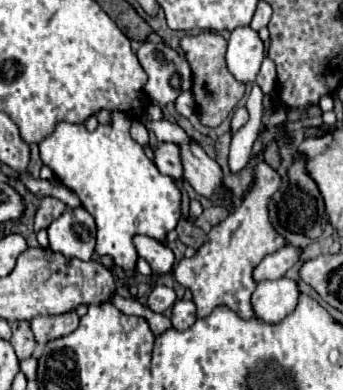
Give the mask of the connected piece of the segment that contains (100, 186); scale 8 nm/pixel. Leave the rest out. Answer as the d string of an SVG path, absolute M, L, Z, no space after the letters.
M112 110L112 120L98 124L94 132L88 132L84 124L62 122L38 144L42 162L66 188L78 194L82 206L94 216L98 226L96 254L110 256L126 276L136 274L138 262L132 238L144 234L166 244L166 234L176 228L182 212L182 192L176 180L158 172L142 146L132 140L130 124L128 112Z

